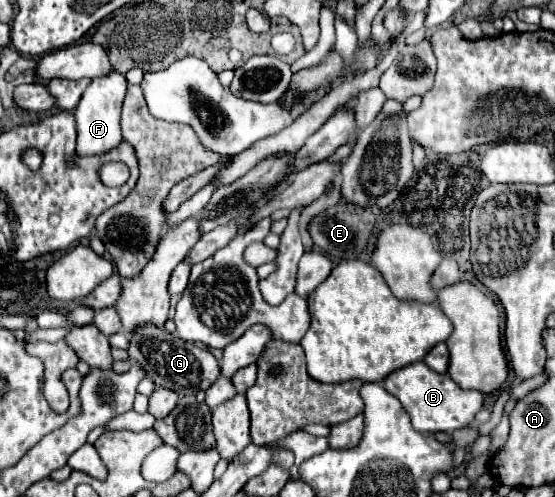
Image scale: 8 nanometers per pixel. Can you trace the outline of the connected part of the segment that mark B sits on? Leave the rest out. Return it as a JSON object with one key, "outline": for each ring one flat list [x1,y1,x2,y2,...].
{"outline":[[423,361,411,363,397,373,391,373,383,381,383,385,391,395,401,401,405,411,411,415,411,423,417,431,451,433,455,429,463,429,475,421,475,415,483,407,483,393,461,389,459,385,455,385,455,381,451,381,449,375,435,373]]}

